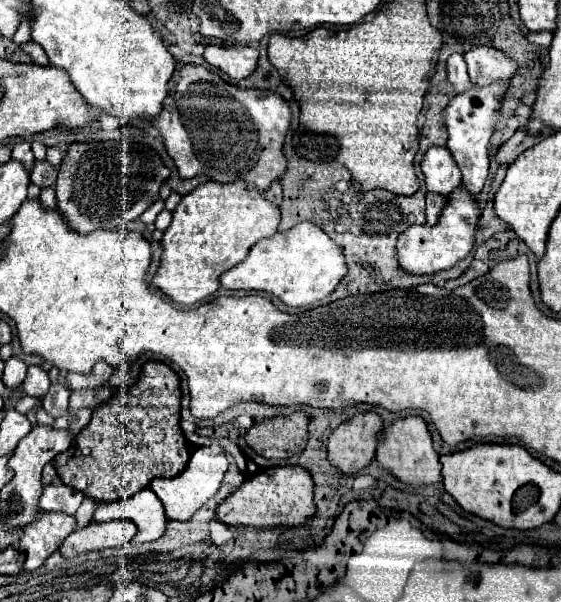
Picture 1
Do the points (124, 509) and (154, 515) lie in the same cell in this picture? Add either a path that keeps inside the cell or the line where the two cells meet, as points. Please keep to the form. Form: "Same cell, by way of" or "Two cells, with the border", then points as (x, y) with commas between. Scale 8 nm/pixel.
Same cell, by way of (139, 516)

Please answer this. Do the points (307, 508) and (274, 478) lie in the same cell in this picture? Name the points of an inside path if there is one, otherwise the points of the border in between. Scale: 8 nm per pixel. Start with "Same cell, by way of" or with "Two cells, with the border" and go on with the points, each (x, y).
Same cell, by way of (291, 493)

